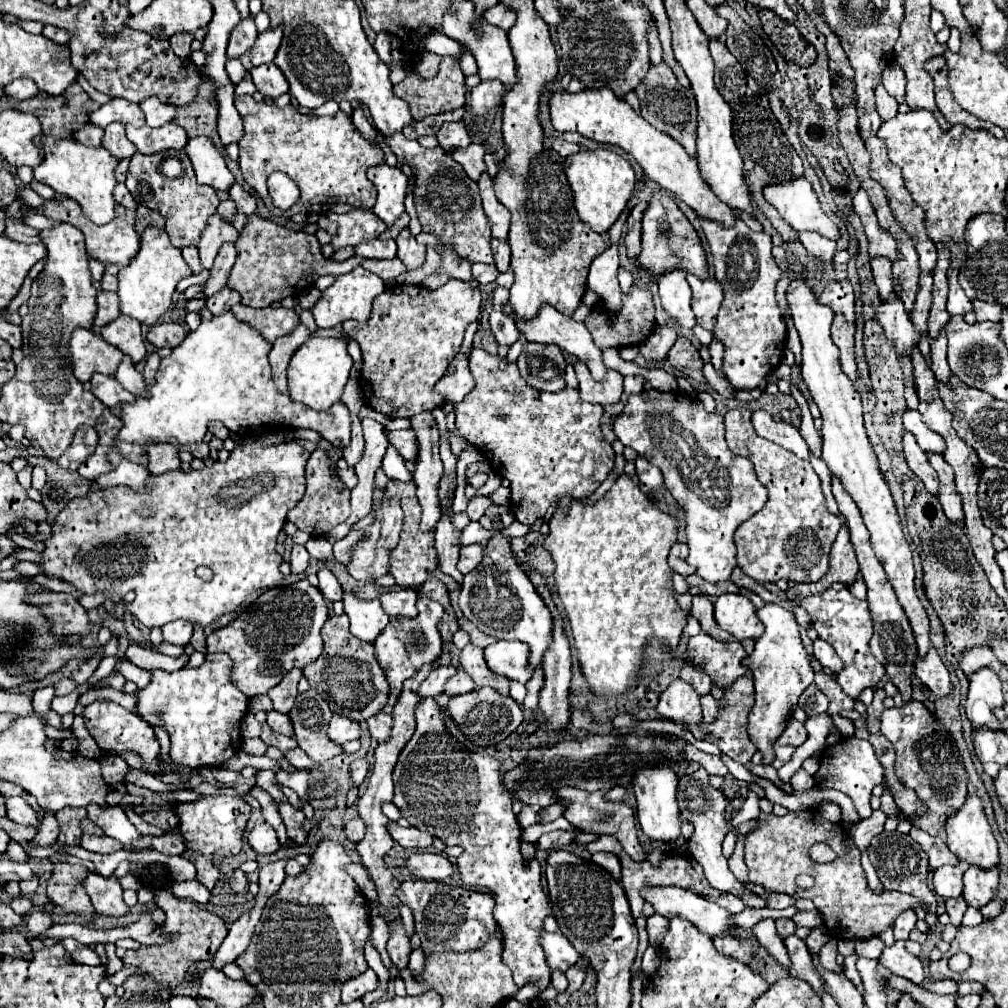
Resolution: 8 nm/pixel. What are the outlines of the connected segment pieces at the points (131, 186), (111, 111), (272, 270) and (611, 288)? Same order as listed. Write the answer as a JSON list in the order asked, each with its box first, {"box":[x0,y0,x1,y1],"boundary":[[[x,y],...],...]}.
[{"box":[125,151,219,249],"boundary":[[[163,151],[153,155],[135,153],[131,157],[125,185],[139,205],[155,209],[165,217],[165,231],[171,243],[179,249],[199,243],[201,231],[205,229],[207,219],[217,211],[219,203],[213,187],[205,187],[195,181],[193,167],[185,151]]]},{"box":[89,99,145,127],"boundary":[[[113,99],[113,101],[101,105],[97,111],[93,111],[89,115],[89,121],[99,127],[107,127],[109,123],[123,123],[123,125],[131,123],[135,127],[145,125],[145,117],[143,117],[143,111],[139,109],[139,105],[131,103],[127,99]]]},{"box":[227,213,331,307],"boundary":[[[257,213],[249,215],[247,225],[243,227],[239,239],[235,241],[235,247],[237,247],[237,261],[229,273],[227,287],[239,291],[243,297],[243,305],[249,305],[249,307],[269,307],[273,301],[283,301],[285,297],[299,297],[299,295],[307,293],[309,289],[313,289],[315,281],[321,275],[331,275],[325,271],[329,265],[329,259],[323,257],[321,243],[317,241],[317,237],[311,237],[303,231],[293,231],[287,227],[281,227],[281,225],[273,223],[271,219],[259,217]]]},{"box":[587,203,631,313],"boundary":[[[631,203],[623,211],[623,215],[617,219],[617,223],[609,229],[609,237],[613,243],[611,243],[611,247],[607,247],[601,255],[597,255],[593,259],[589,277],[587,277],[587,289],[595,291],[605,301],[605,305],[609,307],[609,313],[613,313],[613,311],[617,311],[617,307],[621,307],[621,289],[619,289],[619,281],[617,281],[617,267],[619,267],[617,241],[621,237],[621,229],[629,215],[629,209],[631,209]]]}]

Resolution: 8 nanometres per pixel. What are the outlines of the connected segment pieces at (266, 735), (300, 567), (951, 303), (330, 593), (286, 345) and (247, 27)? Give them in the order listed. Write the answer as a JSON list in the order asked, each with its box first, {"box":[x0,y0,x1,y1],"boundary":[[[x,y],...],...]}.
[{"box":[259,723,297,753],"boundary":[[[263,723],[261,727],[263,727],[263,729],[261,729],[261,735],[259,735],[259,737],[261,737],[267,745],[273,745],[273,747],[281,749],[283,753],[289,751],[289,749],[293,749],[293,747],[297,747],[295,737],[285,737],[285,735],[281,735],[281,733],[275,733],[267,723]]]},{"box":[289,545,309,575],"boundary":[[[293,545],[289,565],[291,565],[291,573],[297,573],[297,575],[307,569],[307,565],[309,565],[309,553],[307,553],[307,549],[303,545]]]},{"box":[947,287,973,315],"boundary":[[[949,287],[949,299],[947,299],[947,311],[951,315],[965,315],[967,311],[971,311],[973,305],[967,299],[965,291],[961,291],[961,287]]]},{"box":[317,569,343,601],"boundary":[[[321,569],[317,577],[319,577],[319,591],[327,601],[339,601],[343,597],[343,589],[329,569]]]},{"box":[269,325,311,394],"boundary":[[[297,325],[293,329],[293,333],[277,339],[273,343],[273,349],[269,353],[269,361],[273,367],[273,381],[277,385],[278,390],[283,394],[289,394],[288,382],[285,379],[285,369],[291,361],[291,357],[295,355],[295,351],[311,337],[311,331],[305,325]]]},{"box":[227,17,257,59],"boundary":[[[251,17],[239,21],[239,25],[233,29],[233,35],[229,39],[229,47],[227,47],[227,57],[229,59],[237,59],[239,55],[243,55],[249,47],[253,47],[255,39],[257,39],[257,27],[253,23]]]}]

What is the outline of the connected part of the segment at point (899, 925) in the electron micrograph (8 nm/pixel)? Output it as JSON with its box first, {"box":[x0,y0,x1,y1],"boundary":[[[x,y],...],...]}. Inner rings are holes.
{"box":[893,909,917,941],"boundary":[[[911,909],[903,911],[903,913],[895,919],[895,927],[893,927],[895,939],[903,939],[903,941],[905,941],[905,939],[909,937],[911,929],[915,929],[915,921],[917,921],[917,915],[915,915]]]}

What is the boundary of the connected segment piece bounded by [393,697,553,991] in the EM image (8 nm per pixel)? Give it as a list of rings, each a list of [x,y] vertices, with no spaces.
[[[433,697],[423,699],[423,703],[417,707],[415,711],[417,729],[411,741],[401,751],[397,767],[393,771],[393,783],[395,783],[393,803],[401,809],[403,817],[419,831],[427,831],[429,835],[439,837],[445,845],[463,847],[461,857],[457,857],[457,869],[461,873],[463,883],[485,885],[493,891],[495,897],[493,917],[503,933],[503,963],[513,971],[513,979],[517,987],[523,987],[525,983],[537,983],[541,991],[545,991],[547,985],[551,983],[551,971],[549,965],[545,963],[545,953],[539,943],[539,937],[543,933],[543,919],[549,917],[553,909],[549,897],[543,893],[541,887],[539,861],[535,857],[525,859],[519,851],[521,825],[517,821],[517,815],[511,811],[511,795],[501,785],[503,773],[499,771],[499,761],[485,753],[455,751],[455,739],[447,735],[441,715],[443,711],[439,711]]]

